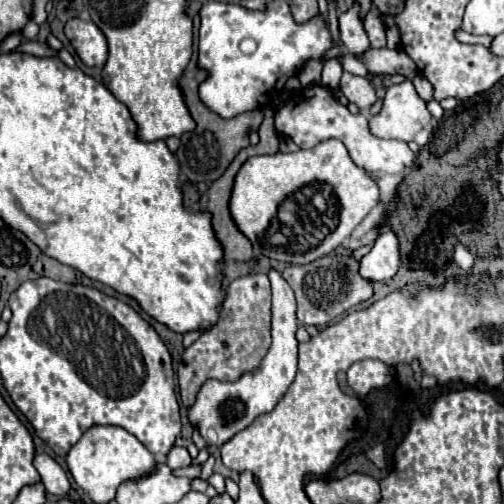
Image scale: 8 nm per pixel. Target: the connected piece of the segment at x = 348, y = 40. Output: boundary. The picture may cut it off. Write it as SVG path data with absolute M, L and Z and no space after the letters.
M351 2L347 12L339 12L339 32L349 54L359 56L369 48L365 28L359 18L359 2Z

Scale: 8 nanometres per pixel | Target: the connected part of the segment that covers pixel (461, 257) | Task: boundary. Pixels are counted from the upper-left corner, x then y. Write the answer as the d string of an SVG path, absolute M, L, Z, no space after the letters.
M459 244L459 246L455 246L455 262L457 262L457 266L459 266L461 270L471 270L475 258L473 258L473 254L469 254L469 252Z

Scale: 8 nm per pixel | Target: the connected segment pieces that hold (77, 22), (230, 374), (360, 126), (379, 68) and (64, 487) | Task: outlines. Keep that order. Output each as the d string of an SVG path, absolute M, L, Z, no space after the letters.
M73 18L65 24L65 36L69 38L75 52L87 66L101 68L105 64L109 48L105 44L105 34L93 22Z
M251 274L237 278L229 284L227 296L219 310L219 320L209 326L191 346L185 348L181 364L177 368L181 402L191 408L197 400L201 384L209 378L217 380L237 380L241 372L259 366L261 358L271 344L271 290L265 274Z
M309 86L309 88L299 90L297 94L293 94L291 100L275 112L275 128L281 136L291 138L299 148L313 148L315 144L329 140L329 138L341 140L345 144L345 148L349 150L349 156L353 158L353 162L375 180L379 180L385 174L403 176L411 170L411 166L415 162L415 154L407 146L407 142L375 138L369 132L367 114L363 114L363 112L351 114L347 110L347 106L339 104L339 100L331 94L331 90L327 90L323 86Z
M369 48L365 52L365 56L359 56L359 60L367 66L367 70L371 74L403 74L409 80L413 80L413 76L417 76L417 66L401 48L399 50Z
M37 452L33 464L35 464L35 468L37 468L39 476L41 476L41 482L43 482L45 490L49 494L65 496L69 492L71 484L67 480L67 474L51 456L47 456L45 452Z

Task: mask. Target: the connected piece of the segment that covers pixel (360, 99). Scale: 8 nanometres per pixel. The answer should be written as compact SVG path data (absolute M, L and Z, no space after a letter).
M343 72L339 86L341 86L341 92L345 94L345 98L349 102L357 104L361 110L369 110L373 106L373 102L377 100L373 84L361 76L353 76L349 72Z

